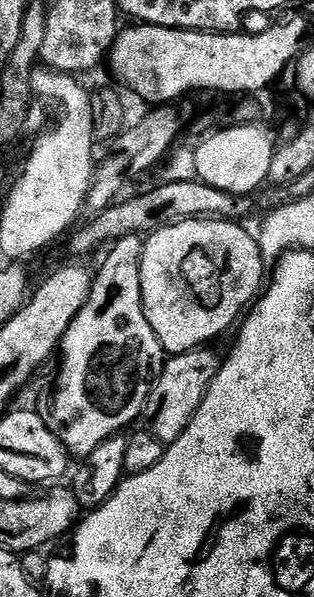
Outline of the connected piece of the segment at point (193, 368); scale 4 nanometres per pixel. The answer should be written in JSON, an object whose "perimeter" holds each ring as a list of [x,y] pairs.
{"perimeter":[[[199,348],[167,357],[164,365],[157,371],[156,381],[148,399],[148,410],[149,414],[151,413],[148,430],[163,444],[175,442],[186,431],[188,424],[192,424],[206,391],[218,375],[220,354],[218,358],[217,352],[210,349],[214,348]]]}

